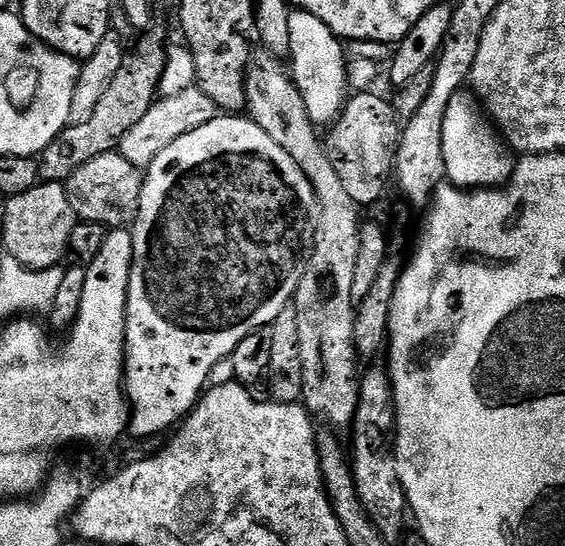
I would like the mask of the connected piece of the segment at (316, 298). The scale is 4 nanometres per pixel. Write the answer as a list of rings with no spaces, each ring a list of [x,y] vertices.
[[[253,49],[248,55],[244,87],[248,100],[246,110],[252,121],[260,125],[266,136],[292,154],[292,159],[308,173],[316,190],[316,199],[320,201],[320,218],[316,221],[312,252],[308,255],[308,267],[294,299],[294,309],[298,312],[298,345],[302,351],[302,402],[309,415],[320,417],[332,426],[348,428],[354,420],[360,395],[354,344],[356,306],[352,289],[354,268],[358,268],[362,210],[354,200],[350,200],[346,188],[342,188],[342,180],[338,180],[334,164],[330,164],[321,135],[320,138],[316,135],[317,123],[312,121],[306,100],[302,100],[302,92],[292,81],[289,67],[270,51]]]

